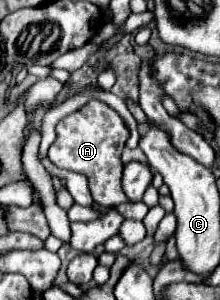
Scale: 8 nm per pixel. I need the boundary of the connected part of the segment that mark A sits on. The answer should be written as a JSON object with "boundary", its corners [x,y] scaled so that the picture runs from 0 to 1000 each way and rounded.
{"boundary":[[[409,333],[355,373],[327,373],[264,407],[255,467],[227,487],[218,527],[264,560],[382,580],[400,593],[400,627],[418,640],[427,680],[509,693],[573,673],[564,640],[545,640],[545,580],[555,580],[545,520],[582,460],[591,460],[591,433],[555,400],[555,387],[491,347]]]}

